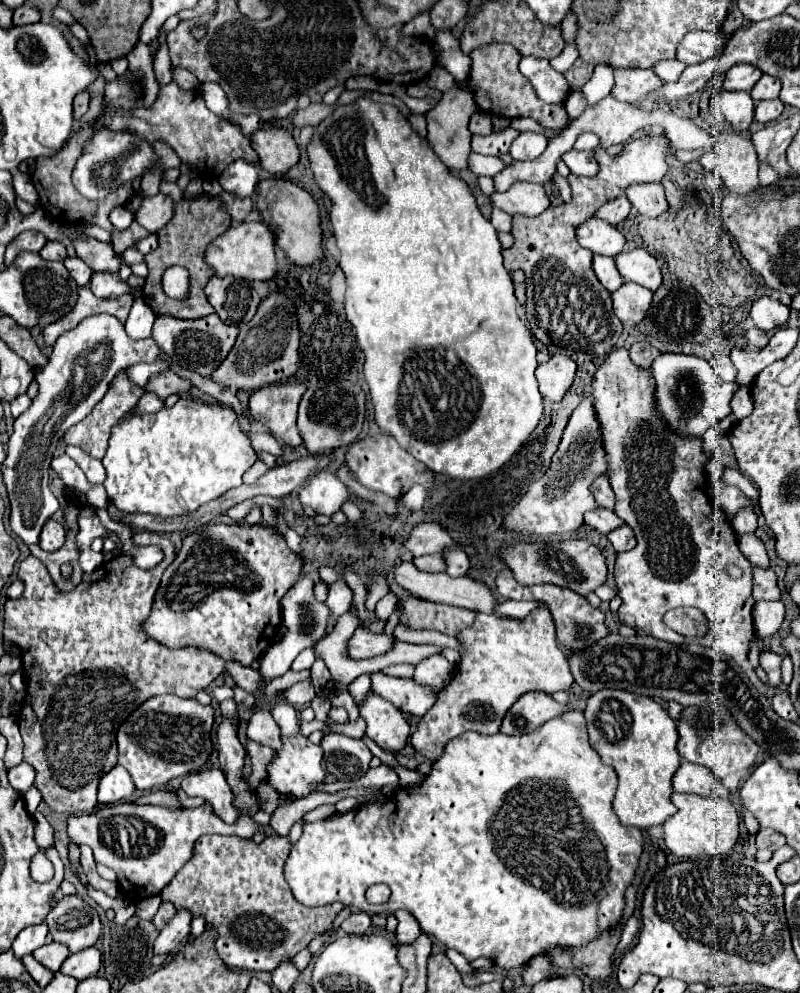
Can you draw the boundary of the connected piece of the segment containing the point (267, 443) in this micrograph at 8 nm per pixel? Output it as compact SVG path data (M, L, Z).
M255 428L253 432L249 432L249 438L251 438L251 444L253 444L255 450L271 452L275 458L281 458L283 456L283 446L267 430Z

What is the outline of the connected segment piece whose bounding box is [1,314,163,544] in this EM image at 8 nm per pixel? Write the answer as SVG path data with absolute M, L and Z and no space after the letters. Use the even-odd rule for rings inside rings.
M111 314L85 318L55 342L49 364L35 372L39 396L33 400L29 410L15 420L7 458L1 466L11 502L9 524L25 544L37 544L45 520L59 510L59 502L49 490L49 462L53 460L55 446L63 432L93 410L93 406L105 396L107 386L117 372L139 362L153 364L159 360L161 352L163 350L153 338L129 338L121 320Z

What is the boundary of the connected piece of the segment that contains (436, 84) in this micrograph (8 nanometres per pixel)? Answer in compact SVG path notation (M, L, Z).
M435 66L429 73L426 84L431 88L437 88L443 92L443 98L437 102L435 108L431 108L425 118L427 118L427 140L433 148L433 152L441 158L441 162L451 168L451 170L461 170L467 168L467 156L471 152L471 132L469 132L469 118L477 110L477 104L473 102L473 94L467 90L455 88L453 76L443 70L441 66Z

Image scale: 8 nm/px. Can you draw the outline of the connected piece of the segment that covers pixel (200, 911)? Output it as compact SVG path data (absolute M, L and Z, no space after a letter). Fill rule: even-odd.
M201 836L195 842L193 856L189 862L177 872L177 876L163 888L161 898L165 902L171 902L177 910L187 910L193 914L193 918L203 916L207 924L213 926L217 938L215 938L215 950L219 958L229 966L237 970L249 970L249 972L271 972L285 956L295 956L301 948L305 948L317 934L323 934L337 912L341 912L343 904L327 904L321 908L305 908L303 904L297 904L293 900L291 888L283 878L283 864L289 856L291 844L289 838L281 836L267 836L261 844L255 844L253 840L245 840L239 836Z

